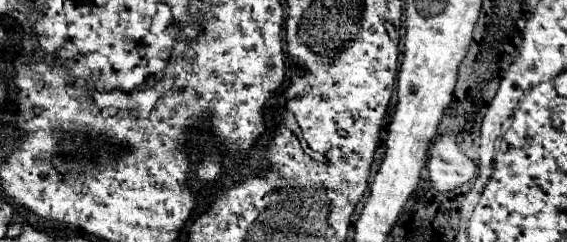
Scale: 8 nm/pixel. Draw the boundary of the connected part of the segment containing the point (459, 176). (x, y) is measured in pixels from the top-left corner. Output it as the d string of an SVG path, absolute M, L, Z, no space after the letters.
M437 136L429 148L429 178L437 192L451 192L479 174L451 136Z

